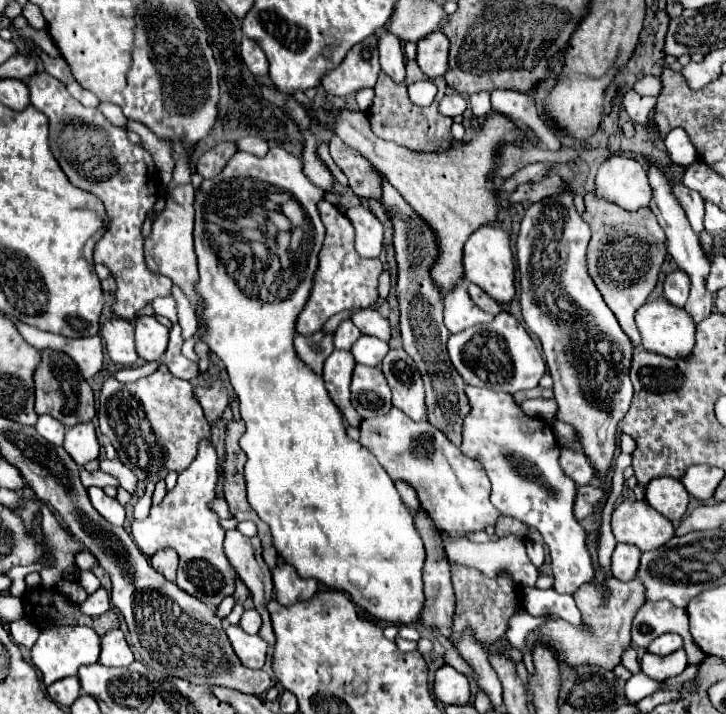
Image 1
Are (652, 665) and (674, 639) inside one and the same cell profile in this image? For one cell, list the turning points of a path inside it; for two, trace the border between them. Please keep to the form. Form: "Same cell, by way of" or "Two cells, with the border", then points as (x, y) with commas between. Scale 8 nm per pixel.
Two cells, with the border (647, 651), (651, 652), (652, 654), (657, 654), (658, 656), (667, 656), (668, 654), (672, 654), (672, 652), (677, 652), (680, 648), (683, 647)

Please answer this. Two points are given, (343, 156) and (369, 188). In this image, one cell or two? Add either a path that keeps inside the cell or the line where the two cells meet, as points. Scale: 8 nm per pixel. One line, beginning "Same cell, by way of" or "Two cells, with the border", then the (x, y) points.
Same cell, by way of (363, 169)

